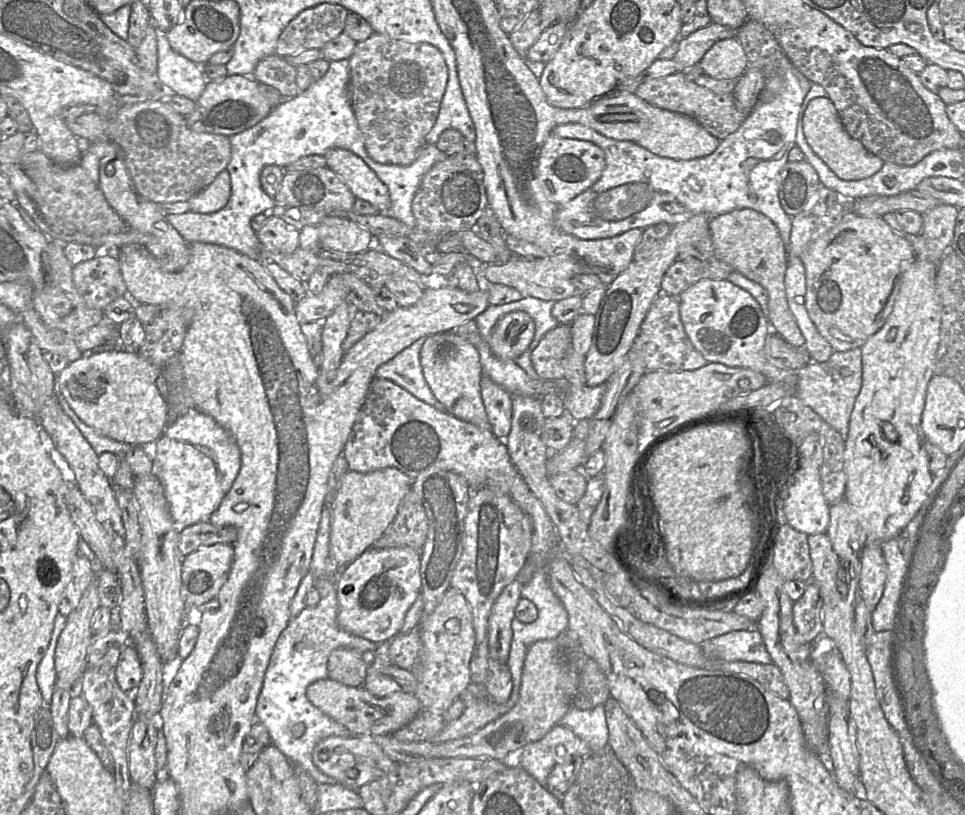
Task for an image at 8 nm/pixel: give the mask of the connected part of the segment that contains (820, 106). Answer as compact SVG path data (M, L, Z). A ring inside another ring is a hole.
M816 97L809 102L803 116L803 130L813 151L842 179L861 180L870 177L885 163L847 132L829 97Z

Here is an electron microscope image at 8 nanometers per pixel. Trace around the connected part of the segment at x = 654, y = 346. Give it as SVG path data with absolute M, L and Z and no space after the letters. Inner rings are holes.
M660 290L643 320L633 349L641 353L647 371L684 371L695 370L708 362L696 350L685 332L681 317L679 296L673 296Z

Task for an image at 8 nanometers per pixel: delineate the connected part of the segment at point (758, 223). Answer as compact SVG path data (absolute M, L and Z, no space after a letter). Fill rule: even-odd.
M736 209L711 217L710 234L716 256L731 265L735 271L759 283L767 291L770 330L776 332L793 347L804 347L806 343L804 335L786 296L785 275L788 255L775 223L754 209Z

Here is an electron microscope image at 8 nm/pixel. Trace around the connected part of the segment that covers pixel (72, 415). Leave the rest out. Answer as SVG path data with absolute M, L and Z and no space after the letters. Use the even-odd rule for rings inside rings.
M56 393L56 397L62 410L73 421L75 426L79 429L79 431L82 433L82 435L85 437L85 439L88 441L88 443L91 445L98 456L104 452L111 452L116 454L117 456L124 456L132 446L135 446L123 442L118 442L101 435L95 429L86 425L76 415L76 413L72 410L61 393Z

